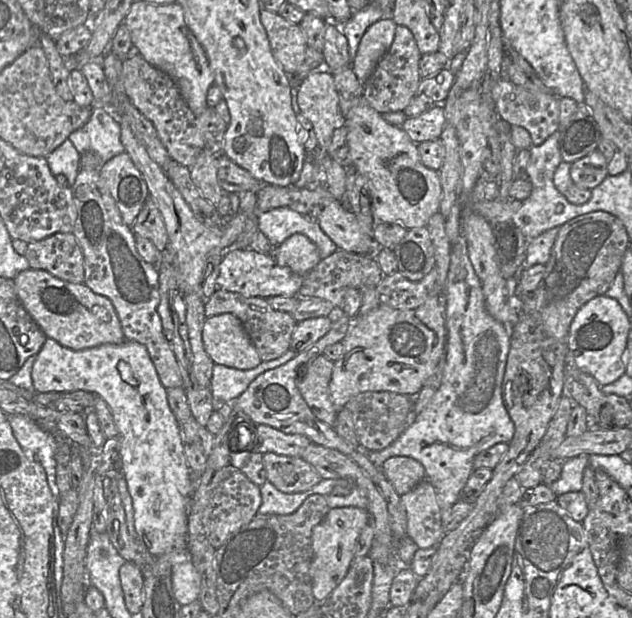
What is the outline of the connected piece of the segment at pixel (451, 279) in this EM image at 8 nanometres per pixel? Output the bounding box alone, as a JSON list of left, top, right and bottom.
[368,233,515,521]

